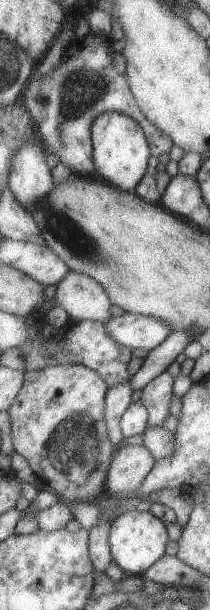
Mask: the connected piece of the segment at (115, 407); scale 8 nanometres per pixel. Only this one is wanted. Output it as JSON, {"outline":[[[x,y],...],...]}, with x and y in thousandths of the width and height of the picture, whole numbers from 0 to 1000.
{"outline":[[[600,623],[571,633],[533,633],[510,649],[514,672],[505,672],[505,685],[514,685],[514,698],[543,728],[562,734],[600,725],[595,708],[586,705],[586,685],[614,669],[638,662],[638,643],[648,636],[629,633],[629,623]]]}

